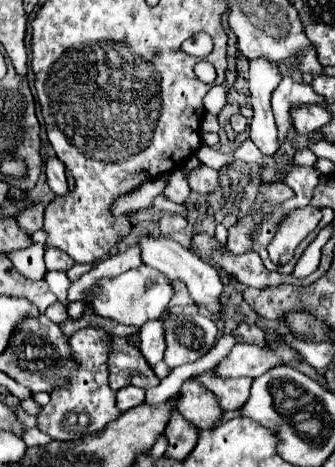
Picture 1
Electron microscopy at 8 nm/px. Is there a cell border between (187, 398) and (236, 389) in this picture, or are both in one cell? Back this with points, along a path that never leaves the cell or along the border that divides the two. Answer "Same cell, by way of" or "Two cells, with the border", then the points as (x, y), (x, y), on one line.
Two cells, with the border (196, 378), (198, 381), (201, 381), (211, 392), (213, 392), (213, 394), (215, 394), (218, 400), (218, 407), (221, 407), (224, 411)

